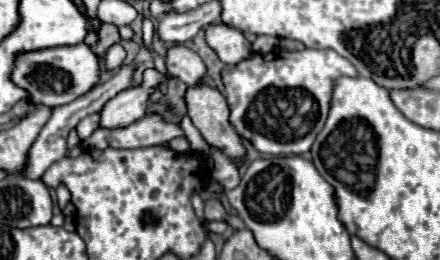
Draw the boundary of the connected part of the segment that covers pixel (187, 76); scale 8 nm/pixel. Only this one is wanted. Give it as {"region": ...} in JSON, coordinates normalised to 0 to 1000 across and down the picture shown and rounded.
{"region":[[[420,177],[389,185],[380,200],[375,246],[380,246],[380,277],[393,300],[420,315],[425,331],[448,331],[457,315],[470,315],[470,254],[452,223],[452,208],[443,208]]]}

